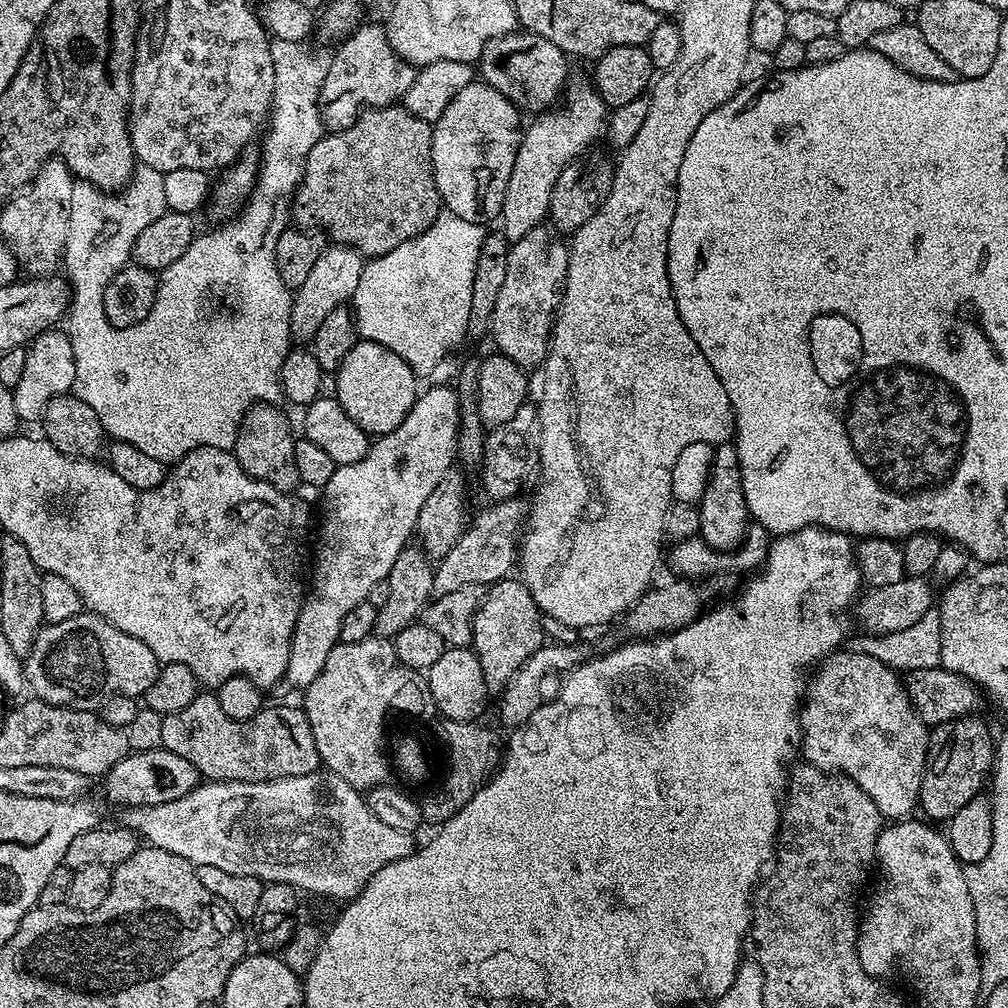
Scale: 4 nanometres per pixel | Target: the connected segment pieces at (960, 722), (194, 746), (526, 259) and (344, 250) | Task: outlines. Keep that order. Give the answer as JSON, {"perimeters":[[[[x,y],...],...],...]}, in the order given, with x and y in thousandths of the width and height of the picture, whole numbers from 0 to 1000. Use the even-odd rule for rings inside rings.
{"perimeters":[[[[968,708],[955,710],[924,723],[921,755],[917,761],[911,795],[912,805],[917,805],[916,809],[922,814],[940,815],[954,800],[977,785],[978,775],[986,762],[986,726],[984,730],[983,724],[970,711]]],[[[206,685],[199,686],[188,700],[163,711],[161,740],[185,752],[207,775],[264,776],[308,768],[318,761],[315,740],[312,740],[312,728],[301,701],[263,700],[251,714],[233,714],[220,704],[217,689]]],[[[537,224],[526,228],[522,236],[507,239],[502,276],[494,300],[490,300],[487,336],[492,336],[495,352],[504,353],[521,367],[535,366],[542,357],[556,297],[560,295],[564,243],[555,237],[559,238],[547,225]]],[[[344,244],[322,245],[315,260],[312,260],[312,268],[308,268],[304,280],[300,280],[300,284],[293,287],[288,308],[288,327],[291,338],[309,339],[312,331],[315,331],[315,323],[319,323],[319,318],[332,306],[340,306],[348,299],[357,283],[362,261],[362,255],[358,254],[352,246]]]]}

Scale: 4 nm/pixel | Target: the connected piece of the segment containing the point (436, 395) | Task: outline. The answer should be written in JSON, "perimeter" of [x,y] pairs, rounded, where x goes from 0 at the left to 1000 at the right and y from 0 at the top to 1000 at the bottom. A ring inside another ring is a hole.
{"perimeter":[[[451,384],[425,385],[422,389],[420,386],[395,427],[376,434],[366,443],[359,458],[338,460],[331,466],[331,470],[327,470],[327,478],[323,478],[319,485],[321,521],[317,524],[317,541],[313,544],[313,576],[311,579],[309,576],[309,590],[303,594],[296,611],[284,669],[272,683],[276,689],[301,688],[302,684],[308,681],[308,677],[312,677],[312,673],[319,669],[319,661],[323,661],[327,645],[331,645],[337,634],[339,613],[343,613],[343,608],[351,605],[351,601],[365,594],[371,581],[384,576],[391,558],[395,558],[395,550],[399,550],[399,546],[406,543],[408,536],[405,535],[410,535],[415,510],[423,494],[427,494],[438,470],[450,463],[455,431],[455,395],[452,393]]]}

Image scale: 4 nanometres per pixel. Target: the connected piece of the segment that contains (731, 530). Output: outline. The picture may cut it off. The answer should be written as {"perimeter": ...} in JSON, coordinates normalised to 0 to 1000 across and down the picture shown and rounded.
{"perimeter":[[[729,439],[709,441],[706,465],[699,489],[692,499],[694,510],[693,535],[699,536],[711,548],[726,548],[739,539],[744,513],[740,502],[740,490],[736,482],[736,470]]]}

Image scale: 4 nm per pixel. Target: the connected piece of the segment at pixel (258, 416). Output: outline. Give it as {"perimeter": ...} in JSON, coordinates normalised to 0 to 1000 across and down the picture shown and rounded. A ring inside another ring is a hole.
{"perimeter":[[[255,401],[244,412],[234,431],[232,451],[234,457],[254,476],[271,480],[276,486],[290,490],[299,483],[296,461],[292,459],[292,442],[295,434],[290,433],[286,417],[277,409],[274,401]]]}

